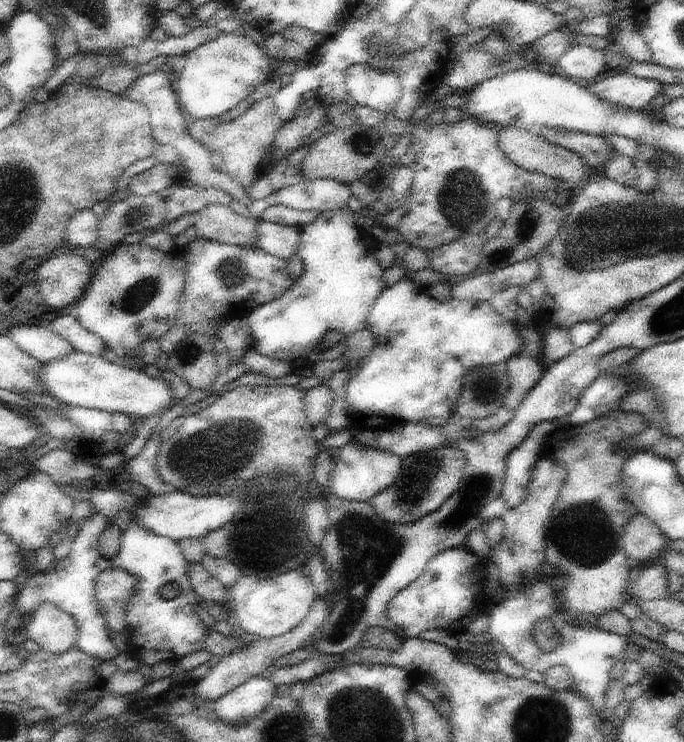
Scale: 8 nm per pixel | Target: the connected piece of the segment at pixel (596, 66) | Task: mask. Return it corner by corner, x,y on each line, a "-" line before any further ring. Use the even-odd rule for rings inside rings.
572,45
559,58
556,69
572,80
596,78
606,72
607,50

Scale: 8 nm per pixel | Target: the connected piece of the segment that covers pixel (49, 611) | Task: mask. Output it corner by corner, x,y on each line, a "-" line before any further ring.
49,601
39,603
30,616
25,617
24,624
29,634
28,637
38,643
47,652
64,653
77,647
79,629
76,620

